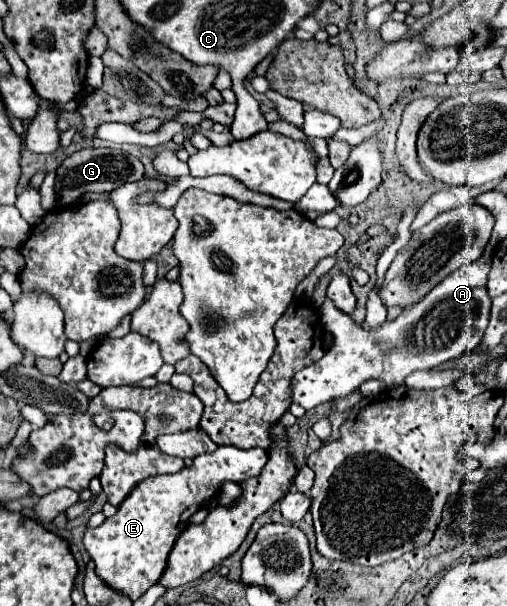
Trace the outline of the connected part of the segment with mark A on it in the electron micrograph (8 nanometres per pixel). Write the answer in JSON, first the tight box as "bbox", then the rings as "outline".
{"bbox":[291,258,491,410],"outline":[[[479,258],[455,270],[419,302],[411,304],[407,310],[403,308],[395,320],[385,320],[377,328],[369,328],[367,324],[359,326],[351,316],[335,310],[335,306],[325,300],[321,306],[321,324],[331,330],[333,346],[323,358],[295,374],[291,386],[293,402],[311,410],[351,394],[367,380],[381,380],[387,388],[401,386],[411,372],[435,368],[475,348],[489,322],[491,298],[487,298],[485,288],[489,266],[485,258]]]}

